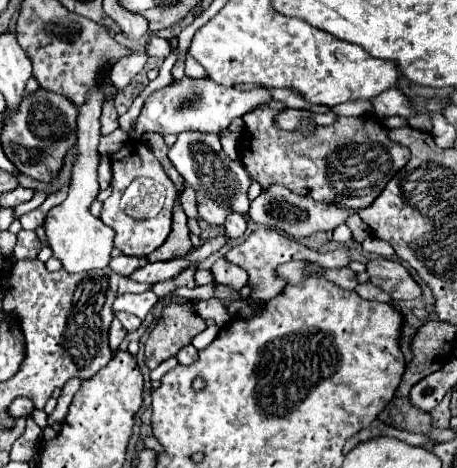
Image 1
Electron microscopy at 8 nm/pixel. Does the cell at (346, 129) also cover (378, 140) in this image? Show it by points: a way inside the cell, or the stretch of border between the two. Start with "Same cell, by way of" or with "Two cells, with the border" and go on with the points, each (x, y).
Same cell, by way of (358, 138)

